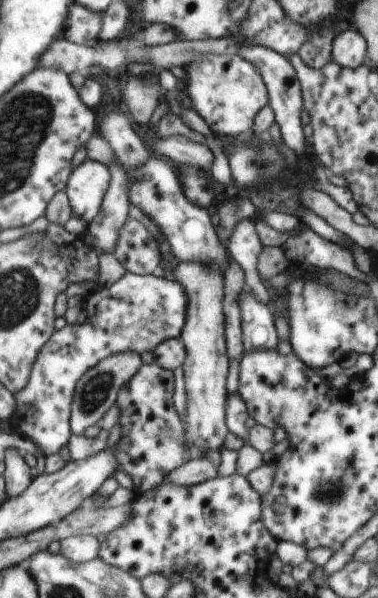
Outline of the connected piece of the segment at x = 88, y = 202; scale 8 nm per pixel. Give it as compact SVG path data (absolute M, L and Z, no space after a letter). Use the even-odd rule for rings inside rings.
M88 158L75 168L66 191L76 217L90 224L100 216L112 179L111 168L98 160Z

